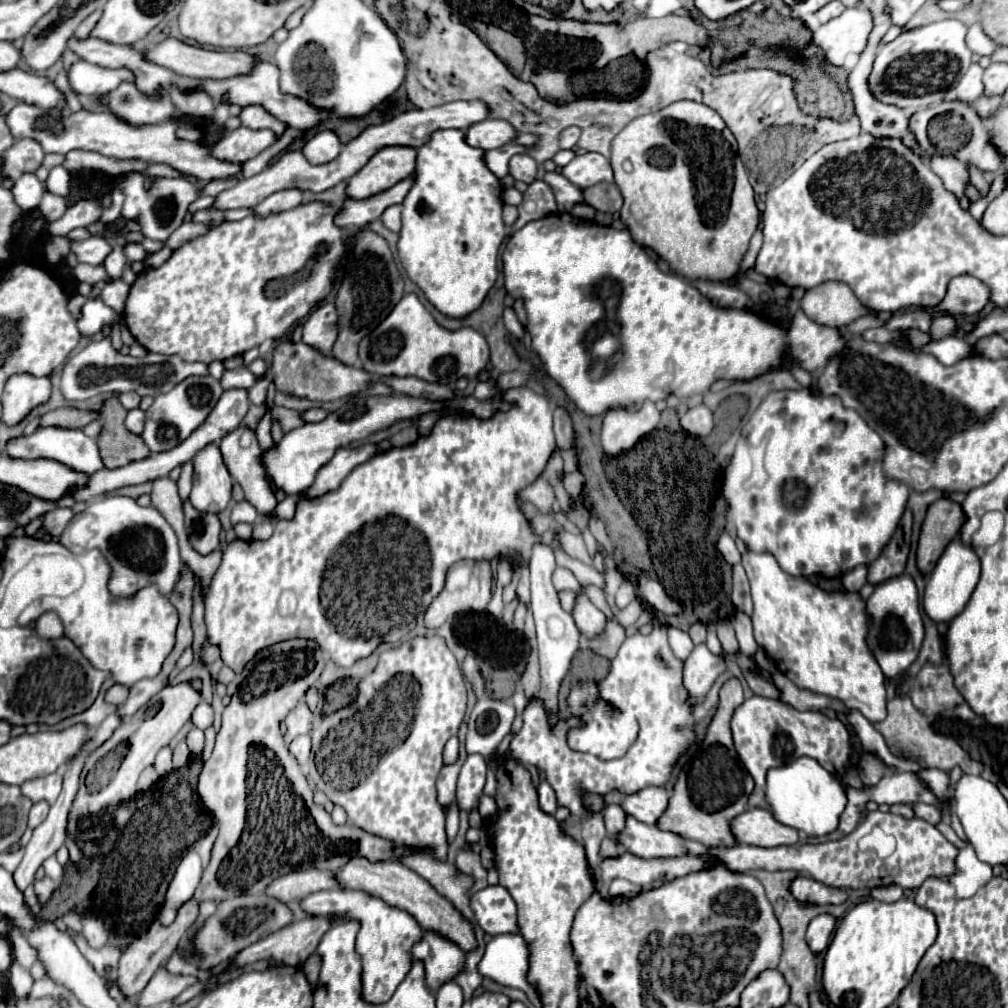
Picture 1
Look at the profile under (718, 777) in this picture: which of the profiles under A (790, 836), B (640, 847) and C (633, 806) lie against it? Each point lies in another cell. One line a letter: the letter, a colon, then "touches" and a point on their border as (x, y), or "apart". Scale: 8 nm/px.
A: touches (732, 829)
B: touches (672, 832)
C: touches (666, 808)

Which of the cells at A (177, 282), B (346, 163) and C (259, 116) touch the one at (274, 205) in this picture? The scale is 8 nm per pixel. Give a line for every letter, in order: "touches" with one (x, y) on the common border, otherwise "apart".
A: touches (278, 212)
B: touches (280, 190)
C: apart

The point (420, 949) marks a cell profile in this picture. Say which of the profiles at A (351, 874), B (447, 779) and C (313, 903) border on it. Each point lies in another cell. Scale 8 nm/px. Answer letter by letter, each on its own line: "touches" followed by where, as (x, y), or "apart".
A: touches (446, 939)
B: apart
C: touches (414, 944)

